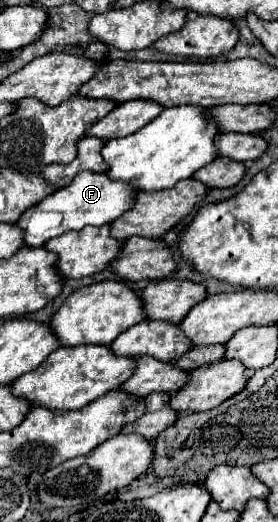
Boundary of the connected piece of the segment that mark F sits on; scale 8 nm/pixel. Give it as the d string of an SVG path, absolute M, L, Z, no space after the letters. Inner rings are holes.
M84 171L78 173L70 185L58 189L56 193L42 199L38 205L30 207L16 225L24 231L28 247L42 247L48 239L60 237L68 231L80 231L86 225L104 225L116 221L116 217L132 207L132 197L136 193L138 191L132 185L110 179L106 173Z

